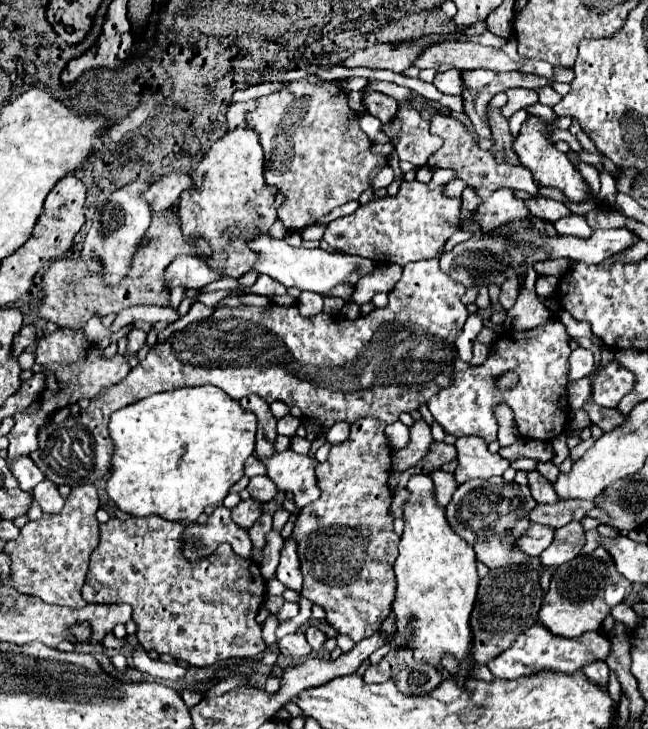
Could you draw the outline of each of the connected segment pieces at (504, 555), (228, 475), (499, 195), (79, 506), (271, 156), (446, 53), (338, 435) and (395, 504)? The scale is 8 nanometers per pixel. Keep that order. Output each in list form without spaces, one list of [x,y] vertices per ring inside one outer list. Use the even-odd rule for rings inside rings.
[[[491,477],[489,481],[467,481],[457,487],[453,499],[447,505],[447,521],[453,531],[465,539],[473,549],[479,561],[489,569],[505,567],[511,563],[527,563],[543,571],[543,565],[537,557],[527,557],[515,549],[515,541],[531,525],[529,513],[535,507],[535,499],[529,493],[529,485],[507,483],[503,477]]]
[[[215,385],[185,387],[145,397],[111,413],[109,417],[113,455],[107,493],[115,505],[129,515],[159,515],[169,521],[185,519],[195,523],[205,507],[219,505],[229,493],[229,487],[243,477],[243,463],[255,449],[255,431],[255,415],[251,411],[243,411],[237,401]]]
[[[499,189],[479,205],[477,215],[481,217],[483,231],[489,231],[489,229],[497,229],[499,225],[505,225],[511,221],[527,219],[529,209],[525,207],[521,199],[515,197],[511,189]]]
[[[93,483],[73,487],[61,513],[47,515],[41,519],[29,521],[21,527],[17,539],[7,541],[5,551],[11,555],[11,579],[1,581],[25,595],[35,595],[45,603],[67,605],[67,607],[83,607],[85,601],[81,597],[81,587],[85,583],[85,575],[89,569],[89,555],[99,545],[99,523],[95,519],[95,511],[99,509],[99,496]]]
[[[307,79],[293,81],[281,87],[277,93],[259,97],[255,109],[247,111],[245,121],[261,135],[261,145],[265,151],[265,181],[275,185],[283,195],[285,203],[279,207],[279,219],[287,229],[301,229],[305,225],[317,223],[331,209],[359,199],[359,195],[369,187],[367,175],[375,165],[387,163],[385,155],[371,153],[371,141],[359,127],[359,117],[349,109],[347,95],[333,81],[331,83],[309,83]]]
[[[439,41],[423,49],[423,53],[415,59],[415,67],[419,69],[489,69],[489,71],[515,71],[521,65],[511,61],[501,49],[483,47],[475,41]]]
[[[341,421],[341,423],[335,423],[331,429],[327,429],[327,441],[329,443],[341,443],[341,441],[345,441],[347,439],[347,435],[349,435],[349,423],[345,423],[345,421]]]
[[[401,489],[399,493],[393,495],[393,501],[391,501],[391,515],[393,515],[395,519],[399,519],[399,517],[403,515],[403,503],[407,501],[407,497],[409,497],[409,491],[407,491],[407,489]]]

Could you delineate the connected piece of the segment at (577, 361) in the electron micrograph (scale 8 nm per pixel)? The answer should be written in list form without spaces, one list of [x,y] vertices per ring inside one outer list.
[[[575,349],[569,355],[569,381],[577,381],[583,379],[591,373],[593,369],[593,353],[587,349]]]

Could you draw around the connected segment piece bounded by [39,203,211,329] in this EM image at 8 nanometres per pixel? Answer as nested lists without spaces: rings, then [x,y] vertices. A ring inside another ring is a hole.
[[[177,203],[173,205],[173,211],[169,213],[155,213],[153,221],[143,235],[145,243],[139,245],[131,269],[121,279],[117,285],[107,285],[103,281],[103,265],[93,259],[93,257],[61,257],[51,263],[47,273],[41,277],[41,289],[43,289],[43,299],[39,305],[39,317],[55,323],[59,327],[71,327],[79,329],[85,327],[87,319],[95,313],[109,315],[109,313],[119,313],[125,307],[133,305],[157,305],[157,307],[167,307],[169,305],[169,291],[165,289],[163,273],[167,265],[179,257],[179,255],[197,255],[201,259],[211,257],[211,249],[205,241],[199,237],[185,237],[181,233],[181,221],[177,213]]]

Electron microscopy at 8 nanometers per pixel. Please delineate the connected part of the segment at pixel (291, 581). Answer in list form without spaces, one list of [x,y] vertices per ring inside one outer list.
[[[289,539],[281,551],[281,561],[277,567],[277,579],[287,587],[297,593],[301,593],[303,577],[299,571],[299,557],[295,551],[295,539]]]

